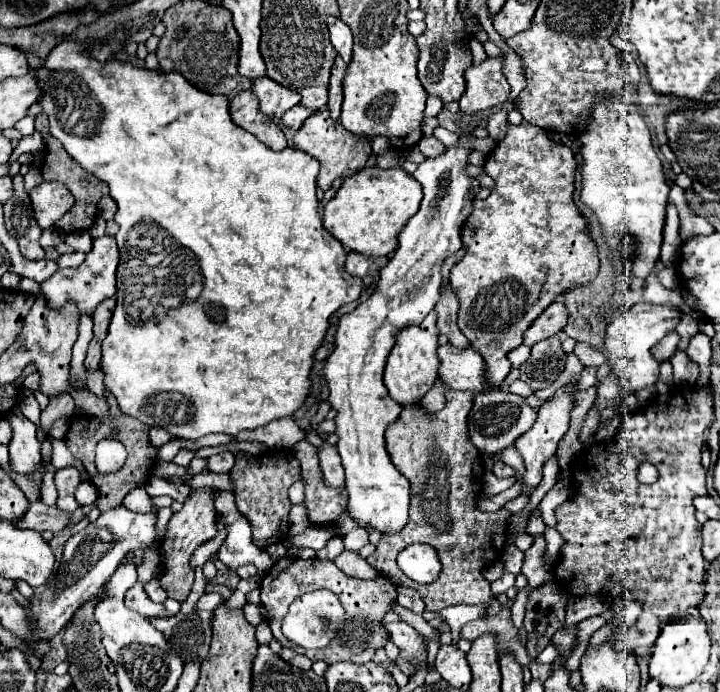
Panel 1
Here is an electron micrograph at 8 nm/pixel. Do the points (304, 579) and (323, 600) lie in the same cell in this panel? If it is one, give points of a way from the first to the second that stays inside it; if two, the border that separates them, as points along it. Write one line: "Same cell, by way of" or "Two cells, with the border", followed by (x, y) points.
Two cells, with the border (285, 617), (290, 605), (304, 593), (322, 589), (330, 590), (342, 602), (346, 616), (345, 625), (338, 631), (335, 638)

